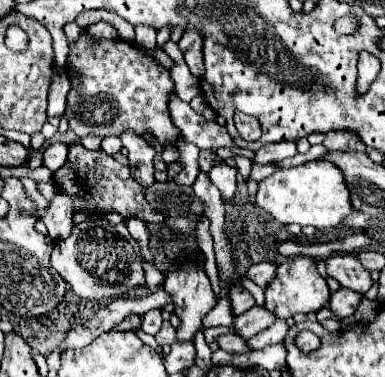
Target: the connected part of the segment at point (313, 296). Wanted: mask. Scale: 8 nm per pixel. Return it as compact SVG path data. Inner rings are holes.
M290 257L278 265L276 277L266 287L266 309L278 319L290 319L296 313L318 313L330 299L330 289L310 257Z

